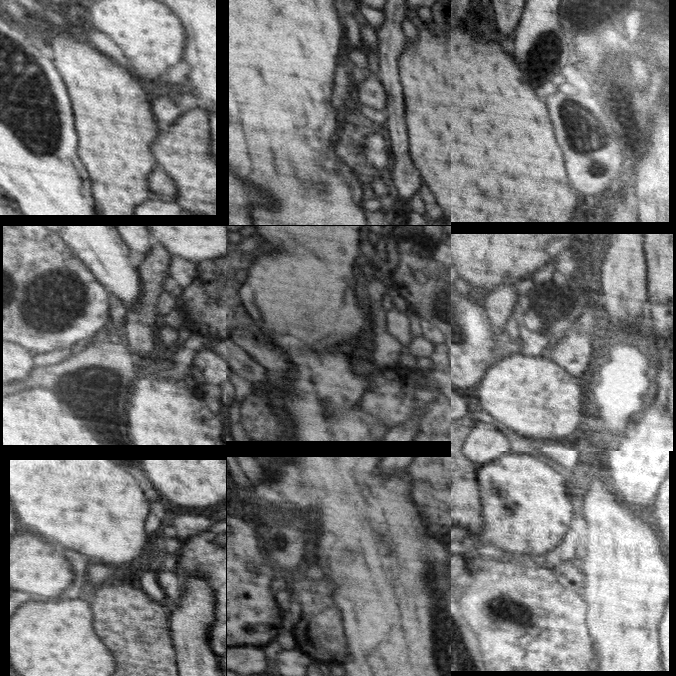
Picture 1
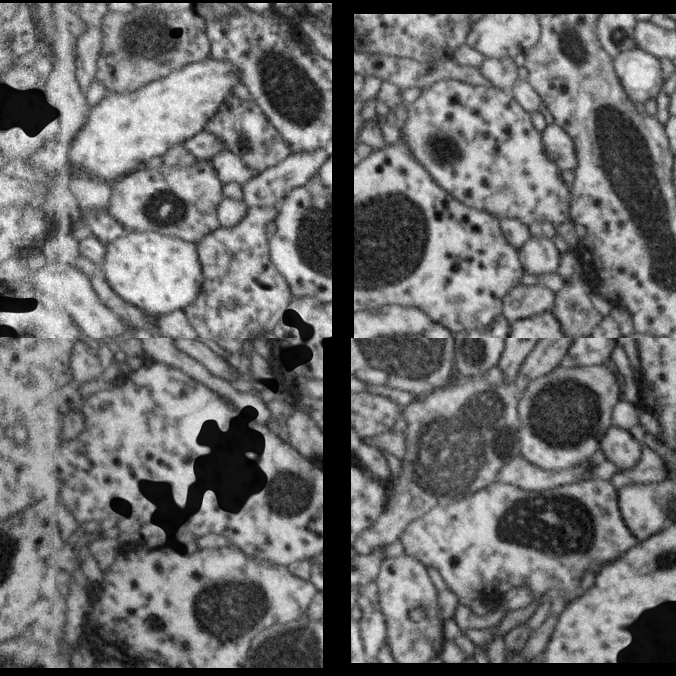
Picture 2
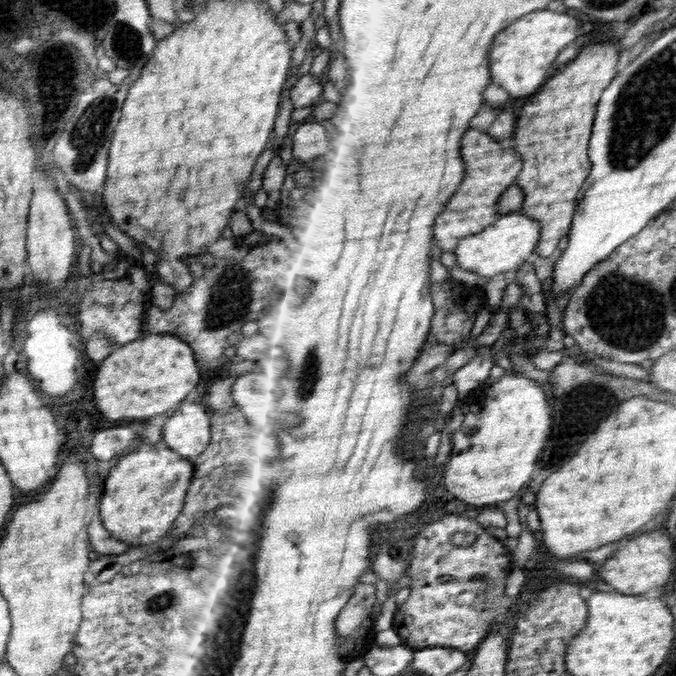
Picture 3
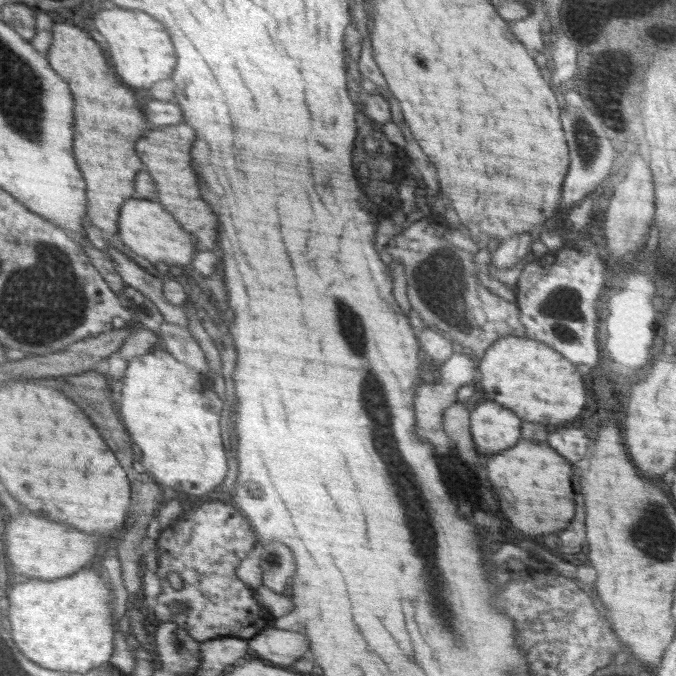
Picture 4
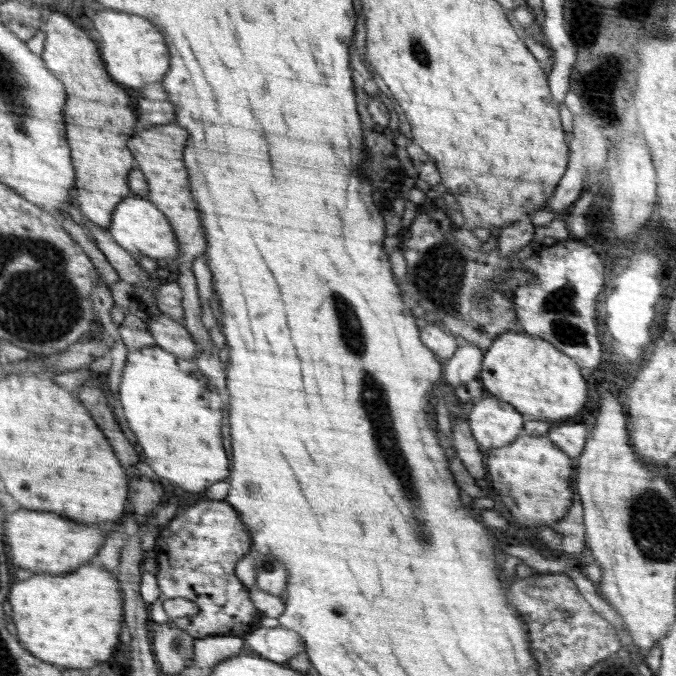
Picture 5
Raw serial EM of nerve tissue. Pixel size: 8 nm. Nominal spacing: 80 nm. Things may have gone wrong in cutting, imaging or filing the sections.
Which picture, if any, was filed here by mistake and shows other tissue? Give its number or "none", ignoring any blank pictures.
2

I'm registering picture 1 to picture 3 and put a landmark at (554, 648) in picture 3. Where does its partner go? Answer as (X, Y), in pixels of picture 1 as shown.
(128, 649)

